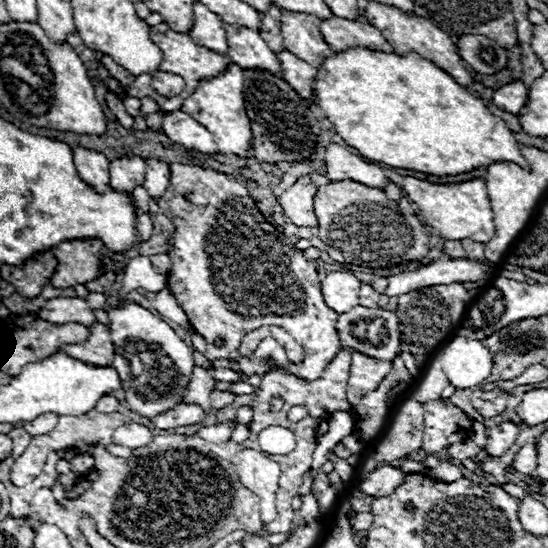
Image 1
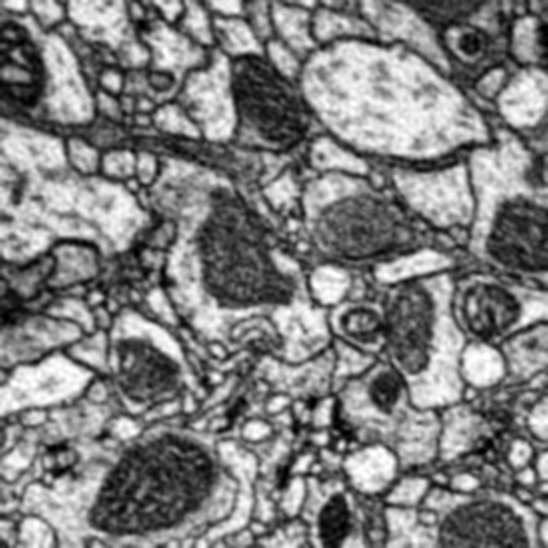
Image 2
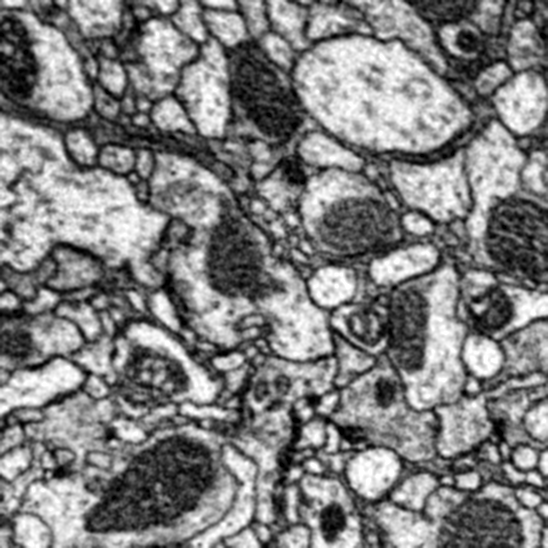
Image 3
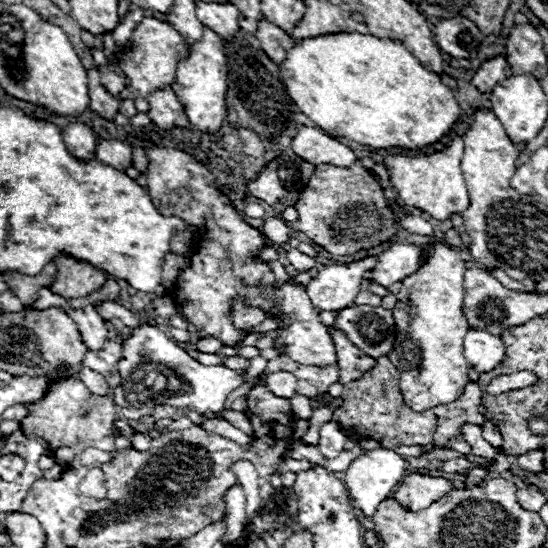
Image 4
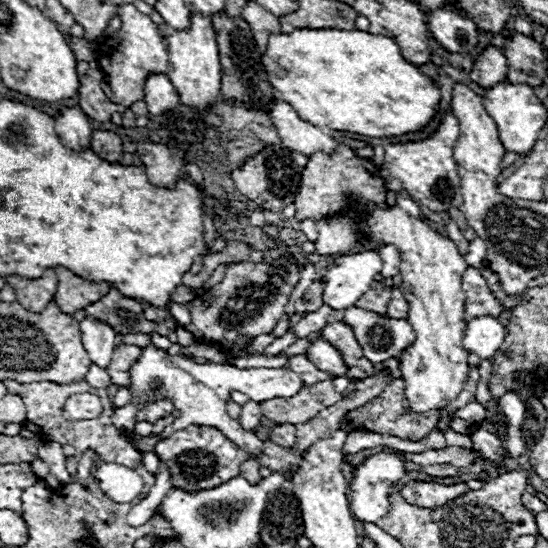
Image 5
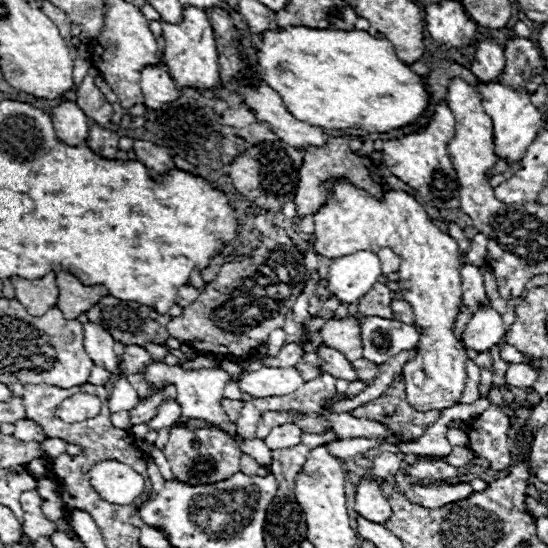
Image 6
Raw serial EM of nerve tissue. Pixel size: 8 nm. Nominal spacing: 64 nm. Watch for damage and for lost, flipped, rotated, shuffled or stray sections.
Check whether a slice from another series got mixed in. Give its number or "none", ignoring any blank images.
none

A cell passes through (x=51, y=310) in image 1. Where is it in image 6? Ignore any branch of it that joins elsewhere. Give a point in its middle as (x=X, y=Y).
(x=99, y=345)

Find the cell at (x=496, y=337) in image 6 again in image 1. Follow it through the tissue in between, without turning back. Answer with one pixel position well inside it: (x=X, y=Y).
(x=466, y=364)

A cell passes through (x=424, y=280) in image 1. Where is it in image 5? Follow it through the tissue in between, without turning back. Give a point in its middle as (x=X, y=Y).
(x=391, y=257)

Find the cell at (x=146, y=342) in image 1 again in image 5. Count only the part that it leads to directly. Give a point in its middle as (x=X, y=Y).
(x=200, y=391)

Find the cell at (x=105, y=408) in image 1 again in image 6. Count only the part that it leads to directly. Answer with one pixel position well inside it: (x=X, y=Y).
(x=99, y=376)

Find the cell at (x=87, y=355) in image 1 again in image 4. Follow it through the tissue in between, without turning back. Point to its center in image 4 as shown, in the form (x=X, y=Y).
(x=106, y=362)

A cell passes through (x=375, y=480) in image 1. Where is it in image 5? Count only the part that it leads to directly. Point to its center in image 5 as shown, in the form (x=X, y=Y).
(x=426, y=495)

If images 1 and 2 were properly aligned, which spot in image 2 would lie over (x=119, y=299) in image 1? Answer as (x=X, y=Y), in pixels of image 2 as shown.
(x=111, y=294)

